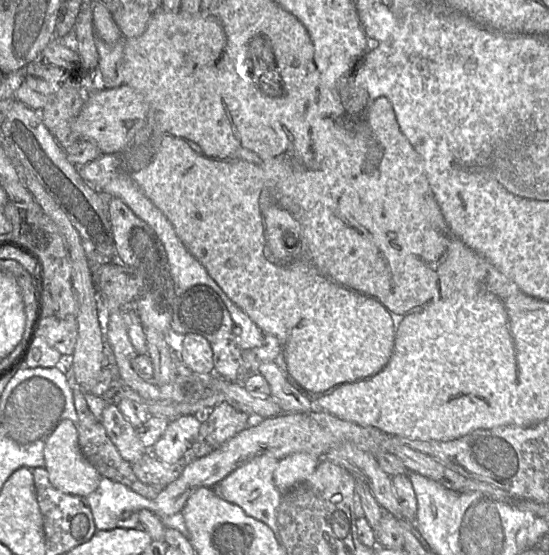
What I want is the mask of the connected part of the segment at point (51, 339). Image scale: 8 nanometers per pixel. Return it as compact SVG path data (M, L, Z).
M55 316L39 319L34 329L34 339L37 336L43 337L63 357L70 356L77 342L77 319L76 317L59 318Z

